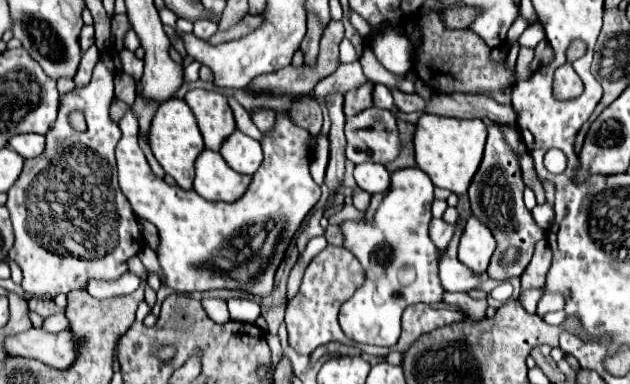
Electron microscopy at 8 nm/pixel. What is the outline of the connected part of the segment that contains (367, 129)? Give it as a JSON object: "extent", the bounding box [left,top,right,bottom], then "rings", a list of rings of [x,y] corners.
{"extent":[346,107,400,165],"rings":[[[370,107],[370,109],[362,111],[360,115],[354,115],[352,119],[348,119],[346,121],[346,139],[348,139],[346,157],[352,163],[374,161],[374,163],[388,165],[388,163],[392,163],[400,155],[400,133],[398,133],[398,125],[396,125],[394,115],[388,109]]]}

